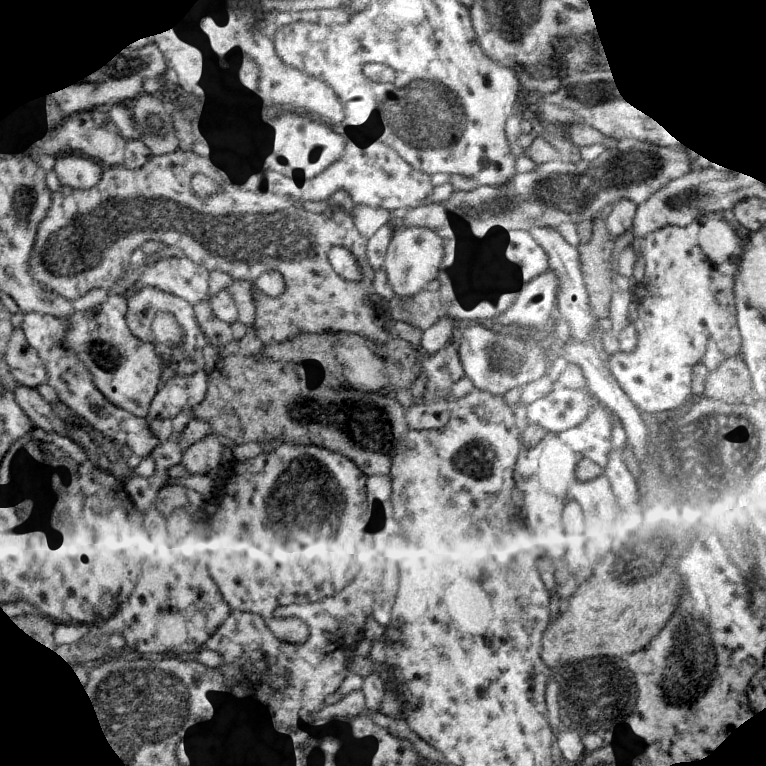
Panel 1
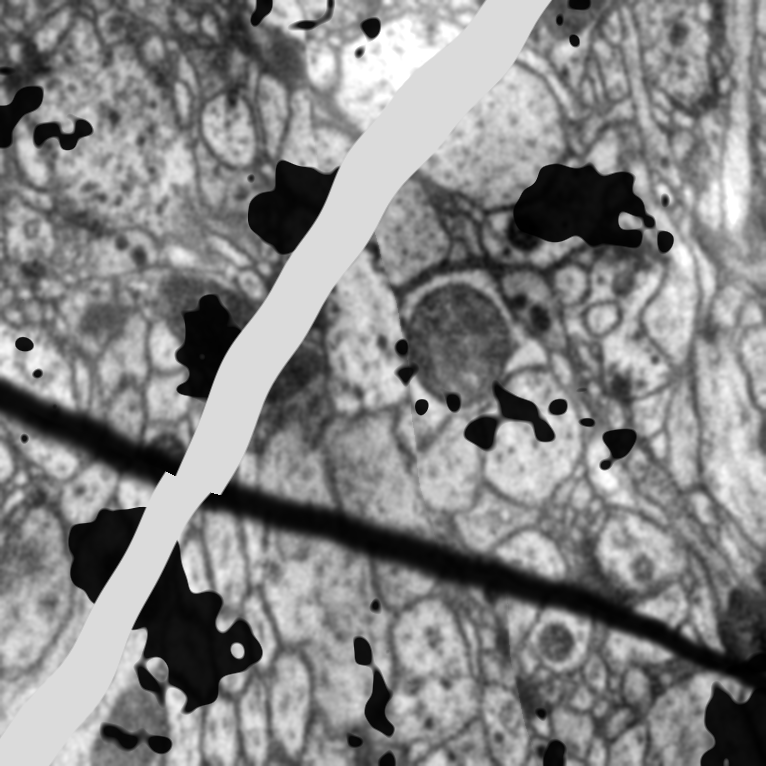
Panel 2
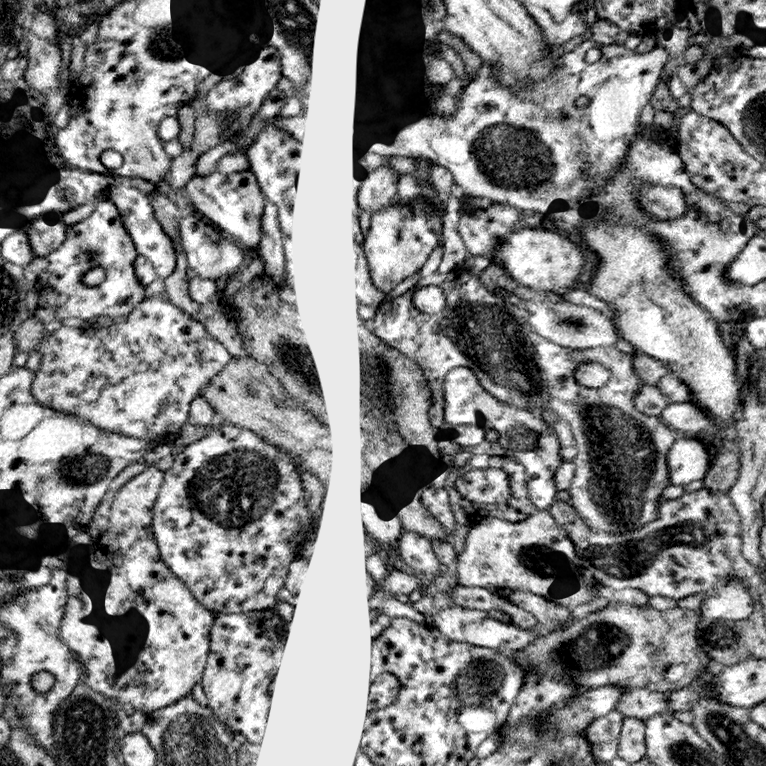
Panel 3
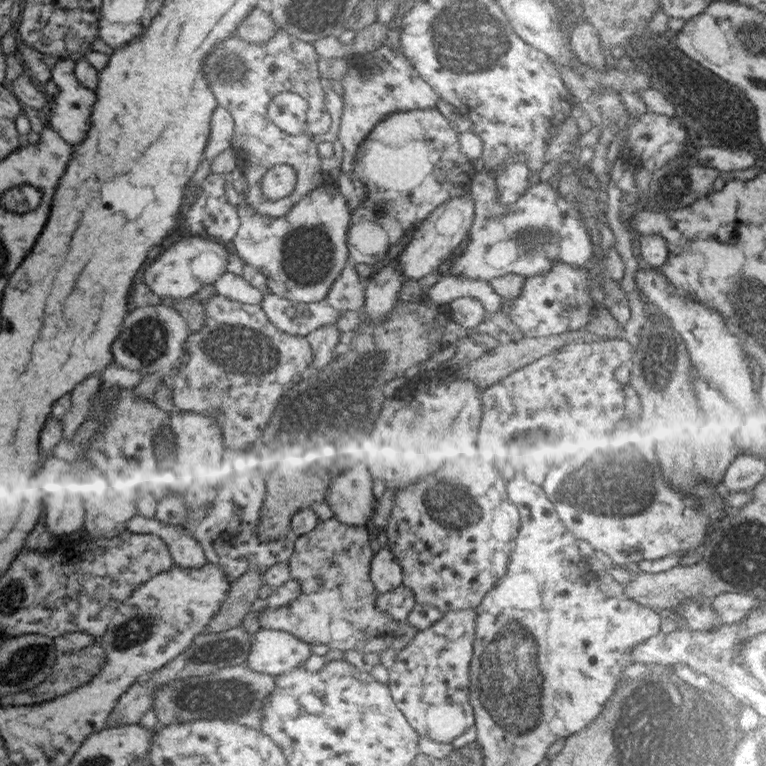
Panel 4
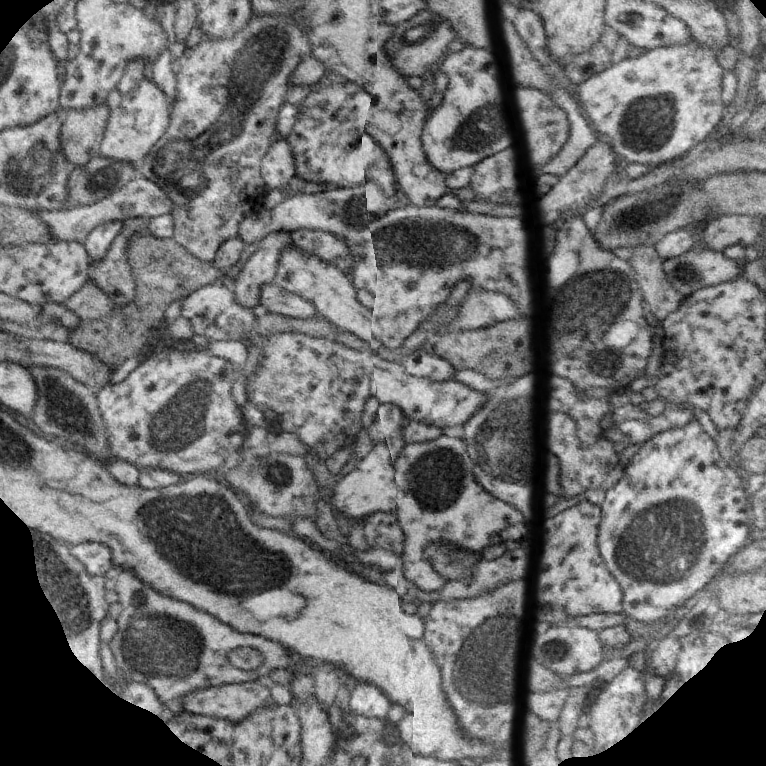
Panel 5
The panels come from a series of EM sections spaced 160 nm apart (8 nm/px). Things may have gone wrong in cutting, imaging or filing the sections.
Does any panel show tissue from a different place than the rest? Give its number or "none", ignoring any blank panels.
2

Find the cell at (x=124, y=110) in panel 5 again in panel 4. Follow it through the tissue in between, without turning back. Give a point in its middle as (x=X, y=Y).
(x=274, y=653)

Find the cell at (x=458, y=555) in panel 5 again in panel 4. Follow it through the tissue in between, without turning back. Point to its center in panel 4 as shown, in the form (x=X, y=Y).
(x=246, y=77)

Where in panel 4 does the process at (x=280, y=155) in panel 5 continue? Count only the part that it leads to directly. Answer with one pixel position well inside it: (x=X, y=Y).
(x=386, y=574)

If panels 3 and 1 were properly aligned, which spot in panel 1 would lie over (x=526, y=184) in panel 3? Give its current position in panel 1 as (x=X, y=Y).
(x=389, y=121)

